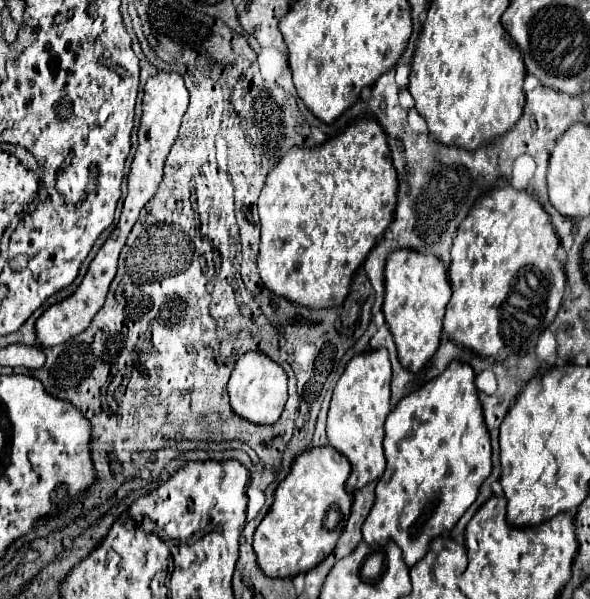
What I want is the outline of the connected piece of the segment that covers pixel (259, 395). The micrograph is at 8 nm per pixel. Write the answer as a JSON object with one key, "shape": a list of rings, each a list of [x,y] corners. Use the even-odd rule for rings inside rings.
{"shape":[[[260,351],[244,353],[236,361],[230,381],[228,381],[228,395],[230,395],[234,413],[252,423],[260,423],[260,425],[276,423],[286,405],[286,383],[288,383],[288,375],[268,355],[264,355]]]}

